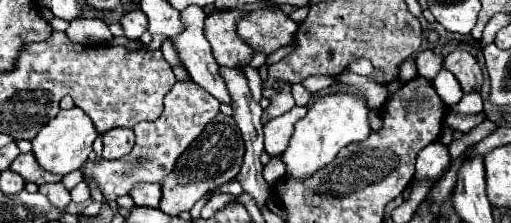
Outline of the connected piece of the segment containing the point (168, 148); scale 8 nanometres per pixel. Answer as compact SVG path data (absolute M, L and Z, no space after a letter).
M192 80L177 81L176 85L168 91L164 97L164 111L156 121L142 121L140 125L134 127L136 133L136 143L132 151L116 161L86 161L82 165L82 173L86 179L92 179L98 189L102 191L106 201L116 201L120 195L128 195L132 185L138 183L160 183L172 169L176 169L176 161L188 145L200 137L204 127L218 115L220 101L214 97L208 97L204 89Z

